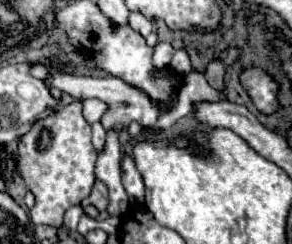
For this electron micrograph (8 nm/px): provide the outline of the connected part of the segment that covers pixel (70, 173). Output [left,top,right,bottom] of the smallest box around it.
[19,102,97,228]

